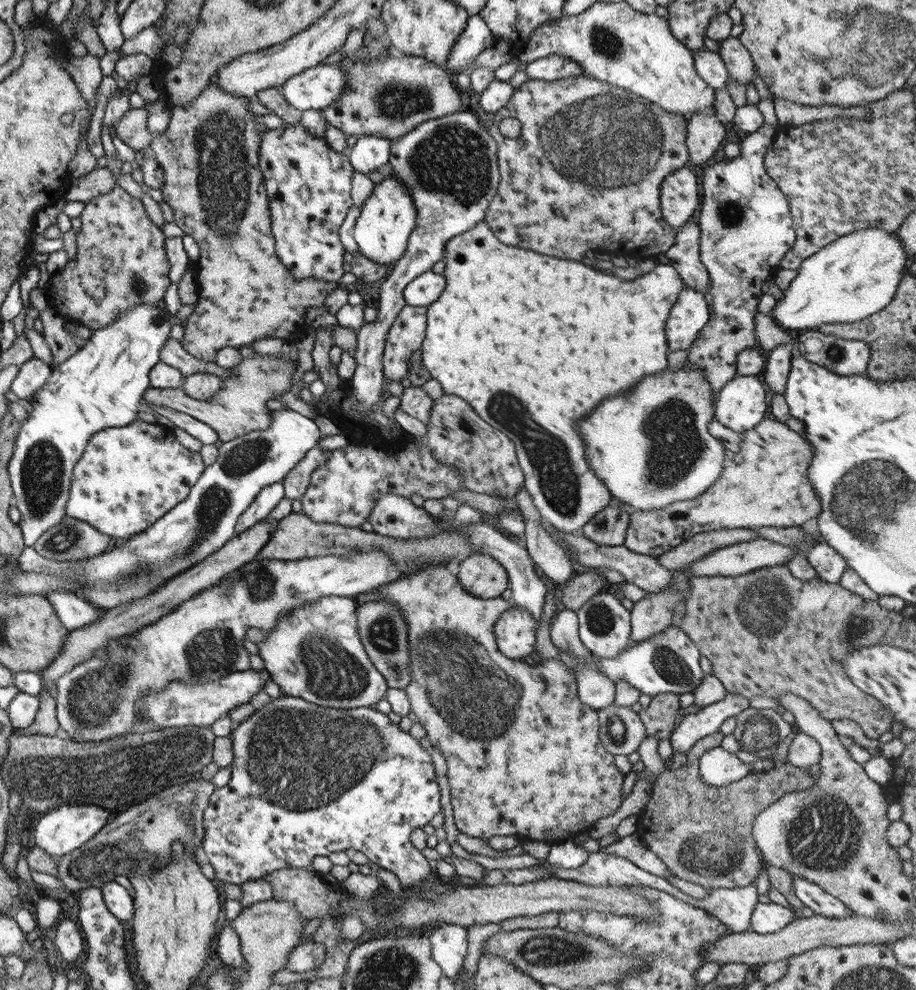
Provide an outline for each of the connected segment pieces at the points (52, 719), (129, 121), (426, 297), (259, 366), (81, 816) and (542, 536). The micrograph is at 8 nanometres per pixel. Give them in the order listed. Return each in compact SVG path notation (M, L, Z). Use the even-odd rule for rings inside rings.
M42 688L38 697L40 710L38 710L38 714L36 714L34 724L28 728L19 728L14 734L18 734L19 736L32 736L37 734L51 738L55 736L55 732L60 727L60 723L56 718L55 694Z
M130 108L115 125L117 137L130 148L147 152L150 150L154 134L148 130L148 108Z
M432 270L417 276L409 282L403 290L405 304L414 307L427 307L436 301L445 287L443 274L434 273Z
M244 355L240 364L230 370L236 375L232 379L223 379L222 388L208 400L196 400L188 396L181 387L154 388L152 386L144 393L148 404L165 406L184 414L196 417L200 422L211 426L224 443L256 429L267 429L271 423L271 412L266 407L268 400L290 391L292 388L292 373L298 365L298 360L284 360L277 356Z
M65 803L60 807L48 811L34 828L35 846L53 856L58 860L65 854L70 854L73 850L80 848L93 836L98 834L101 828L108 822L108 811L96 805Z
M524 485L516 494L514 501L517 502L521 514L524 515L523 545L527 548L535 566L548 576L551 586L561 587L568 584L575 574L572 561L568 559L564 549L546 532L544 521Z

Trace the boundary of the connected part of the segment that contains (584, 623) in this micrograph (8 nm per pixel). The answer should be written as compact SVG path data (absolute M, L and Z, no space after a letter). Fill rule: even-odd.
M604 590L586 601L575 613L579 620L579 637L595 656L616 658L629 647L633 615L614 595Z

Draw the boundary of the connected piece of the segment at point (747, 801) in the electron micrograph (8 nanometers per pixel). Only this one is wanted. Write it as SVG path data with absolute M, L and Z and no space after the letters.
M722 730L705 736L687 752L687 762L678 769L666 768L657 777L647 806L640 812L636 832L648 847L655 852L676 877L699 884L707 889L722 888L736 882L754 882L763 865L763 857L757 851L753 837L753 824L758 814L789 792L806 790L815 785L817 776L808 775L805 769L794 765L774 765L769 771L752 772L748 776L725 784L710 787L699 775L699 758L705 750L720 747L726 734Z

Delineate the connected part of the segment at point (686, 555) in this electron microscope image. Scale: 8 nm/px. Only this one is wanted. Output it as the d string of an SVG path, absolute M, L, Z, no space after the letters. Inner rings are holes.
M723 529L701 533L661 554L657 559L666 570L673 574L675 571L688 567L693 560L704 558L709 552L754 539L760 539L760 535L750 529Z

